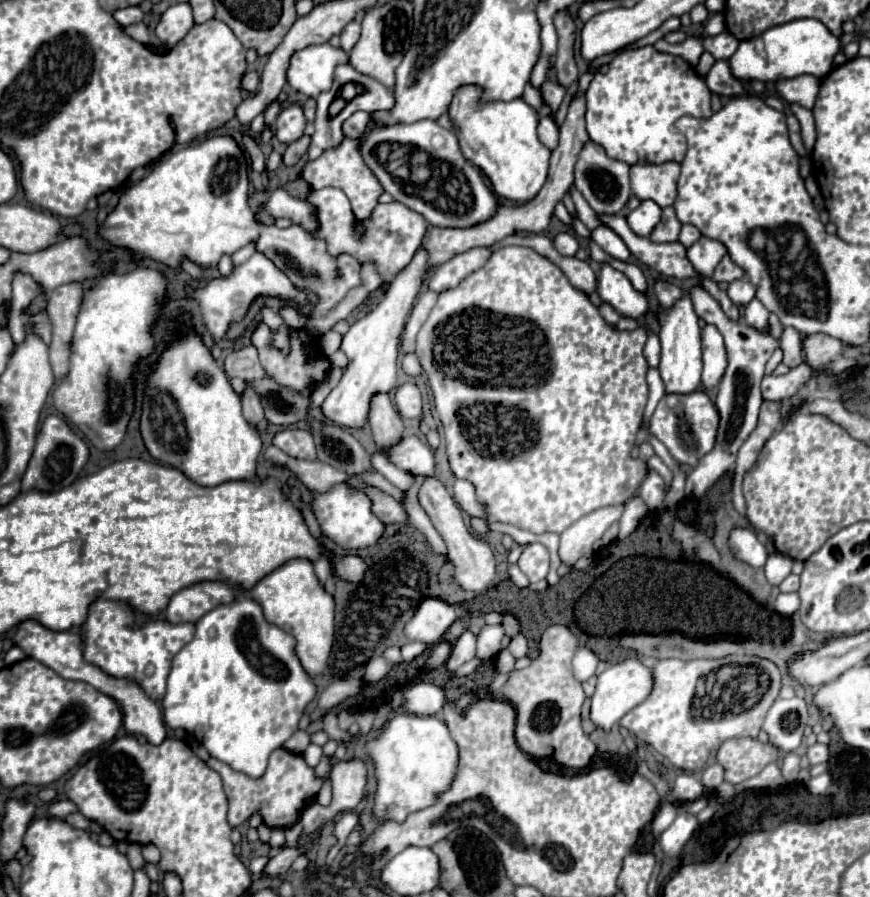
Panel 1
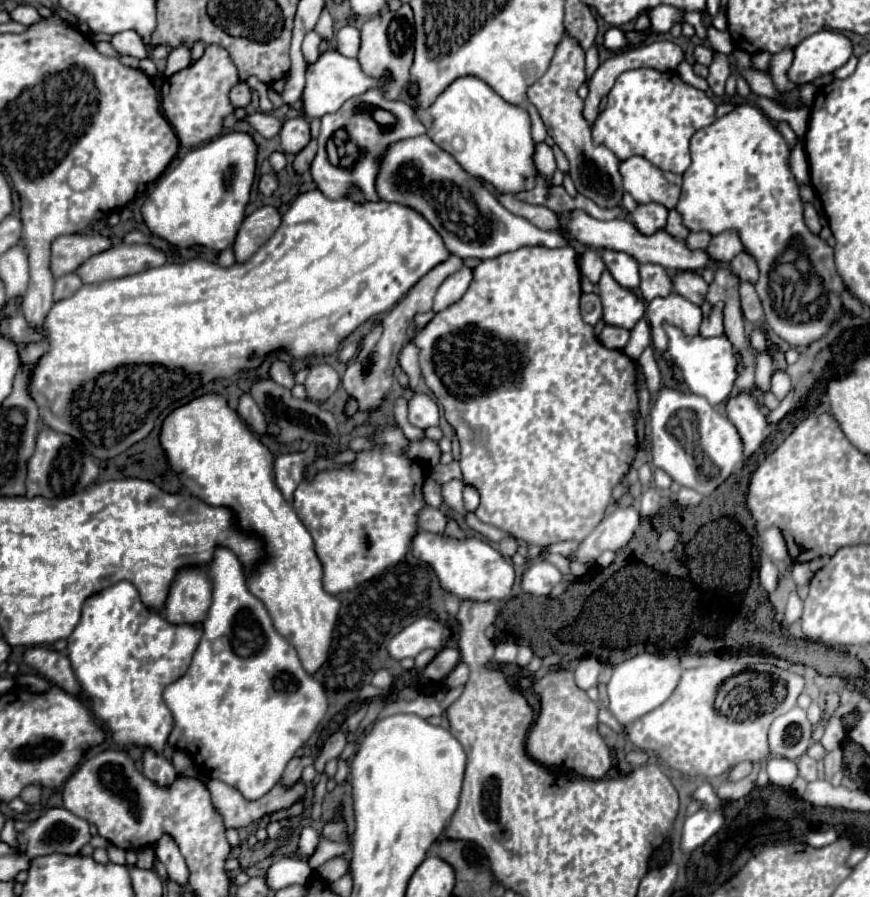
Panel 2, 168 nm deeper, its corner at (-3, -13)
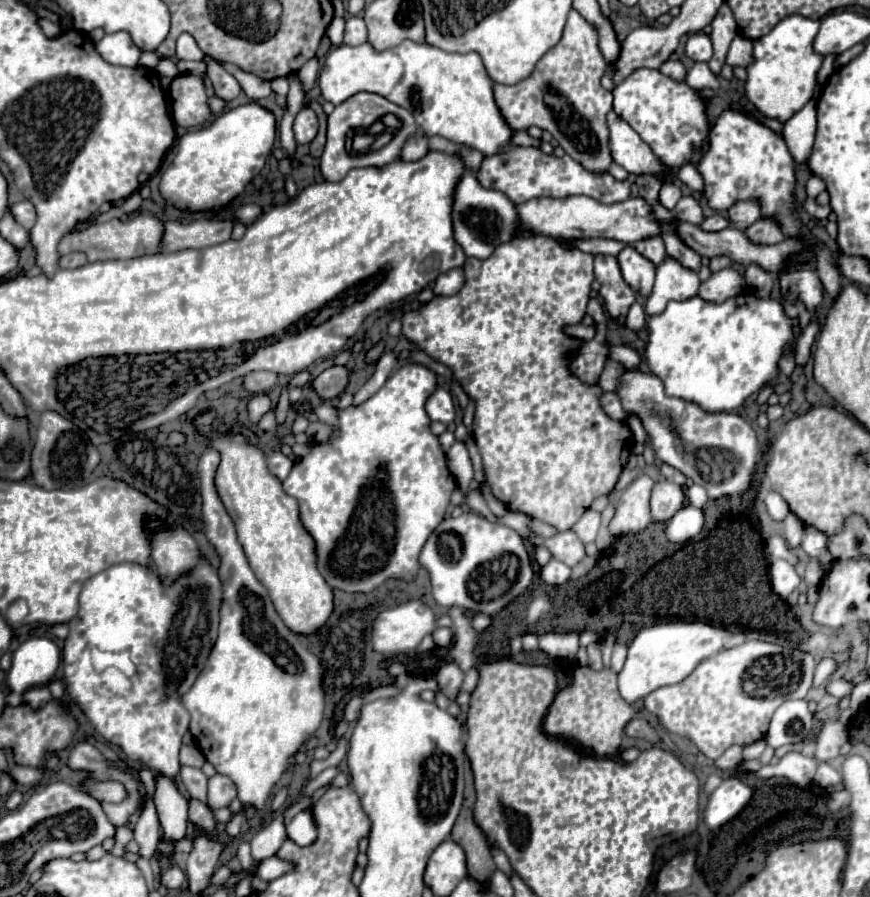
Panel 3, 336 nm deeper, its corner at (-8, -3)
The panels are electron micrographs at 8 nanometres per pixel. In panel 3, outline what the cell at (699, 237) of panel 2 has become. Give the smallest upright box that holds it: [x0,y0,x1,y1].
[700,213,730,231]

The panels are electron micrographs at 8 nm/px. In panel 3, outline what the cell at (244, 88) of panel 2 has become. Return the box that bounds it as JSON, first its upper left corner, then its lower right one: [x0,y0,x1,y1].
[208,59,242,101]

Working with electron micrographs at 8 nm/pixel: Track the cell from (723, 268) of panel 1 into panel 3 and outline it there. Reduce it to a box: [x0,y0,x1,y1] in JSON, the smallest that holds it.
[746,219,784,243]

